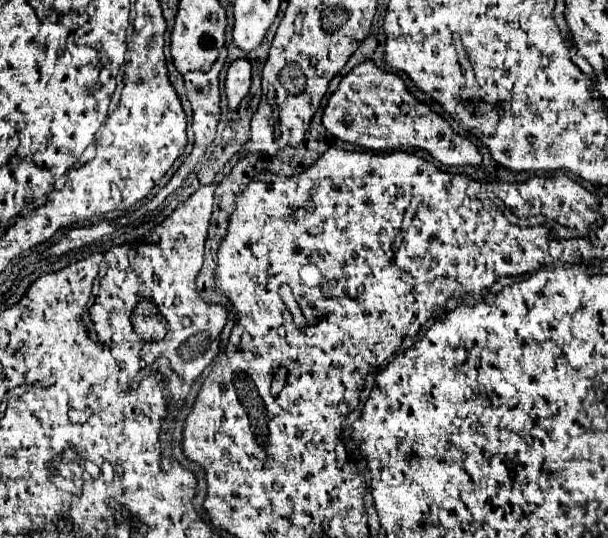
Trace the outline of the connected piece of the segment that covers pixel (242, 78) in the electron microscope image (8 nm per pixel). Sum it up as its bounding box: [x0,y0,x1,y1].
[224,59,252,109]

